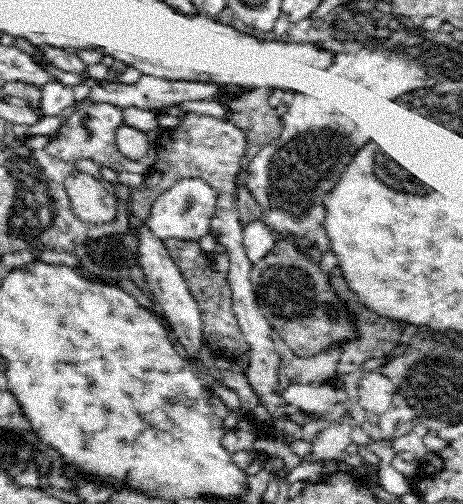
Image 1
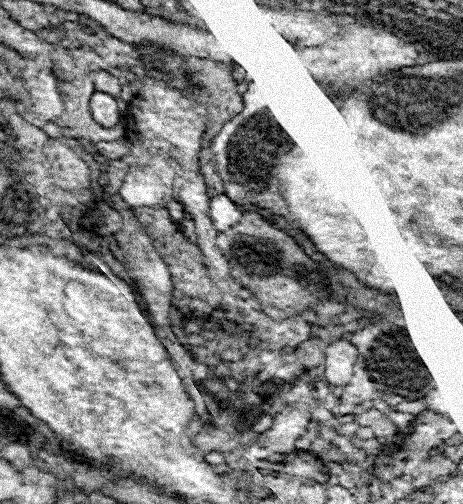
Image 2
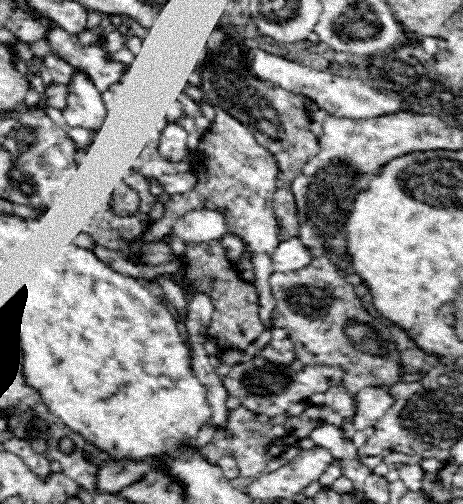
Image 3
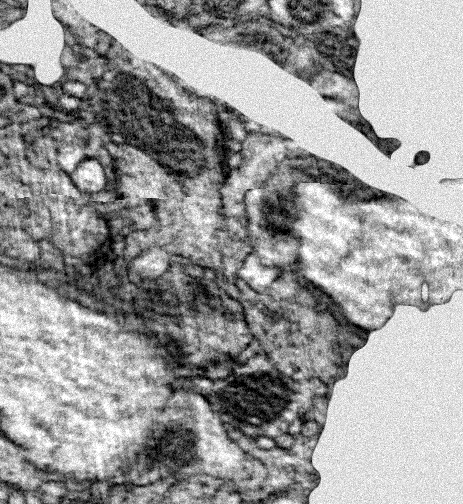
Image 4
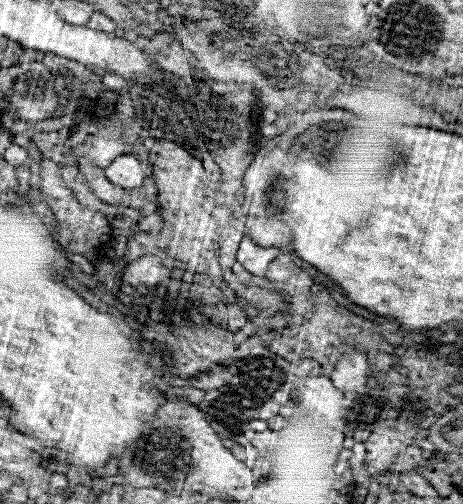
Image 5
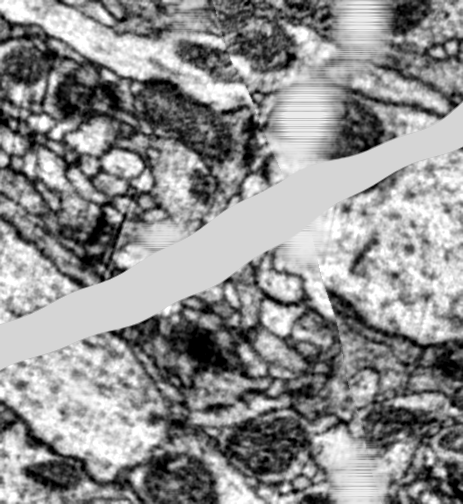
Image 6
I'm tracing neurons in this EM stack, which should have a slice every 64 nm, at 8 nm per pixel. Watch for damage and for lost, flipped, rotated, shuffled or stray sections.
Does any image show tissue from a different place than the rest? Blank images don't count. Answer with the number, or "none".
none

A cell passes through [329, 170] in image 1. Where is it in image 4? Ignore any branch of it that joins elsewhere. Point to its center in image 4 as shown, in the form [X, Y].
[269, 207]

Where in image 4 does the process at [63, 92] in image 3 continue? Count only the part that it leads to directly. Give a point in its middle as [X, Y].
[31, 174]

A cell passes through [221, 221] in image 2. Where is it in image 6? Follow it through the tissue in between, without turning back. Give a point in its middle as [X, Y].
[280, 318]

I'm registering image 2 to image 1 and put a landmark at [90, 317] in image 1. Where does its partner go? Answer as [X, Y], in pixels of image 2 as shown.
[75, 304]

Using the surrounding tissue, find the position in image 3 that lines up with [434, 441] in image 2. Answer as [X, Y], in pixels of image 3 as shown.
[459, 490]

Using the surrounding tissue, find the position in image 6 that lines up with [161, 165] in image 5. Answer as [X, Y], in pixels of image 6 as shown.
[158, 159]

